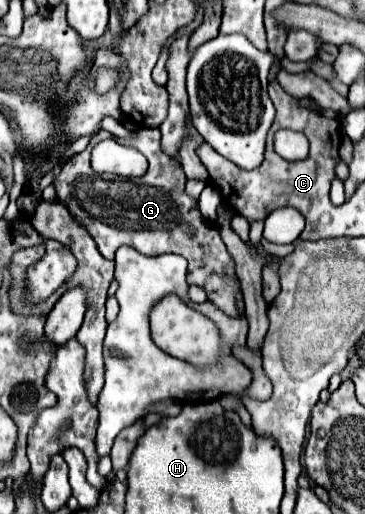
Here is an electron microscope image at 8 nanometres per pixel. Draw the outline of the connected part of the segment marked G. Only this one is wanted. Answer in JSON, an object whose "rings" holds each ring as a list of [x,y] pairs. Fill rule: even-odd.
{"rings":[[[139,128],[139,132],[133,132],[131,138],[115,138],[120,143],[137,148],[149,160],[147,174],[131,180],[119,176],[101,176],[91,170],[91,148],[107,138],[114,137],[109,132],[95,134],[85,152],[71,156],[63,164],[61,174],[55,180],[57,198],[67,206],[73,218],[89,230],[105,258],[113,260],[115,250],[123,244],[147,256],[179,254],[189,262],[187,284],[201,286],[207,292],[207,298],[225,314],[233,318],[243,316],[243,310],[237,308],[239,278],[235,274],[235,260],[227,252],[219,228],[201,216],[197,198],[185,192],[185,172],[161,150],[159,130]]]}

